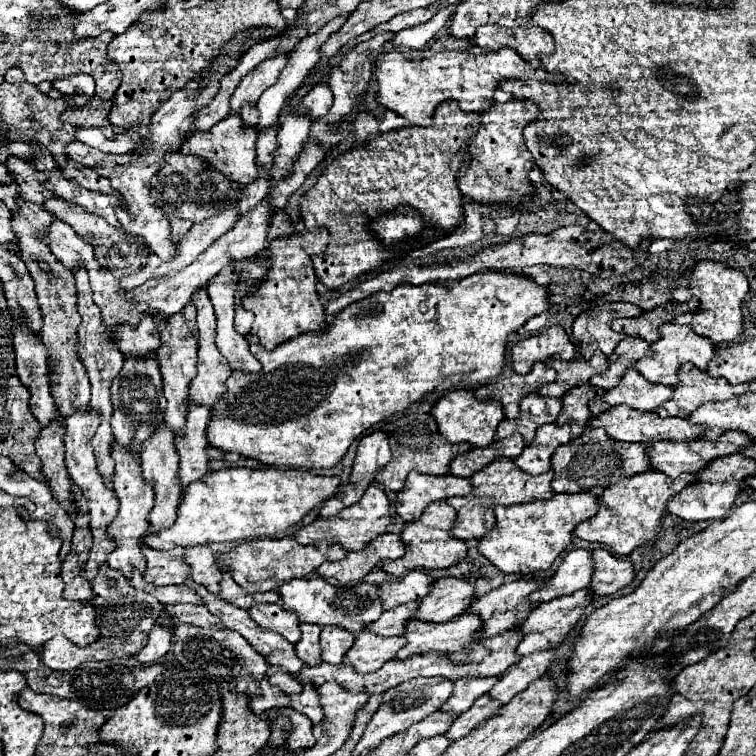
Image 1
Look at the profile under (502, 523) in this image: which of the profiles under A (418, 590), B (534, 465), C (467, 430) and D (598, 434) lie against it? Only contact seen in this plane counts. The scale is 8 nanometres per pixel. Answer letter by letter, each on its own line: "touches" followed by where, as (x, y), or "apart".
A: apart
B: apart
C: apart
D: touches (578, 492)

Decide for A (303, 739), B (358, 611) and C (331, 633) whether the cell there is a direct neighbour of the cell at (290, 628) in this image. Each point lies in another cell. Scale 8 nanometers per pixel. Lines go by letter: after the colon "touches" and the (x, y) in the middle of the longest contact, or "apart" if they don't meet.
A: apart
B: touches (290, 612)
C: apart

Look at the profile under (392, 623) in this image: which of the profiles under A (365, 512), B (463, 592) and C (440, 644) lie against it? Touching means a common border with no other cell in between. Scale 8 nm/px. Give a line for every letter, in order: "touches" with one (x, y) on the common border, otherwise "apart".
A: apart
B: touches (415, 610)
C: touches (404, 626)

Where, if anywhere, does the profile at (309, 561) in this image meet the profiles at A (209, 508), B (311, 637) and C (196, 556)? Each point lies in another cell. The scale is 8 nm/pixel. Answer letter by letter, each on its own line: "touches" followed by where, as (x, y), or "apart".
A: touches (256, 539)
B: apart
C: touches (218, 564)

